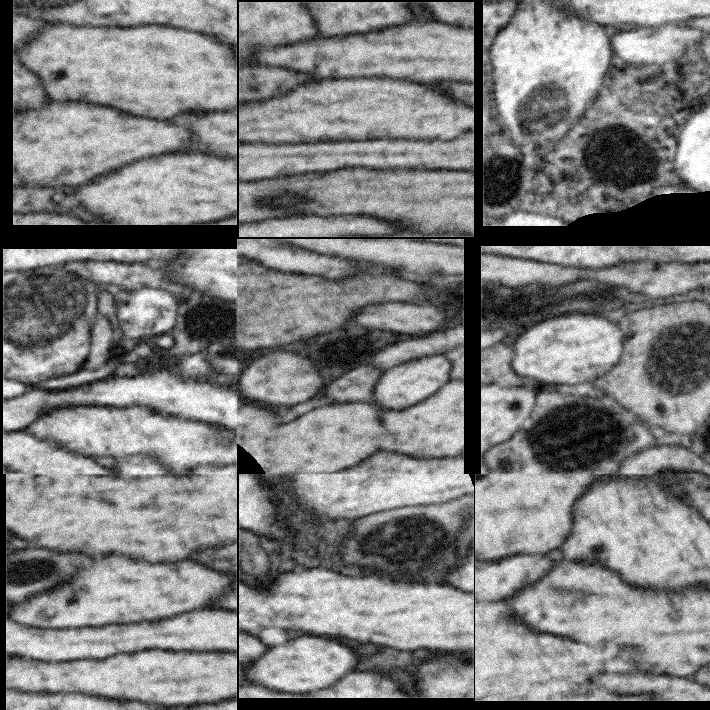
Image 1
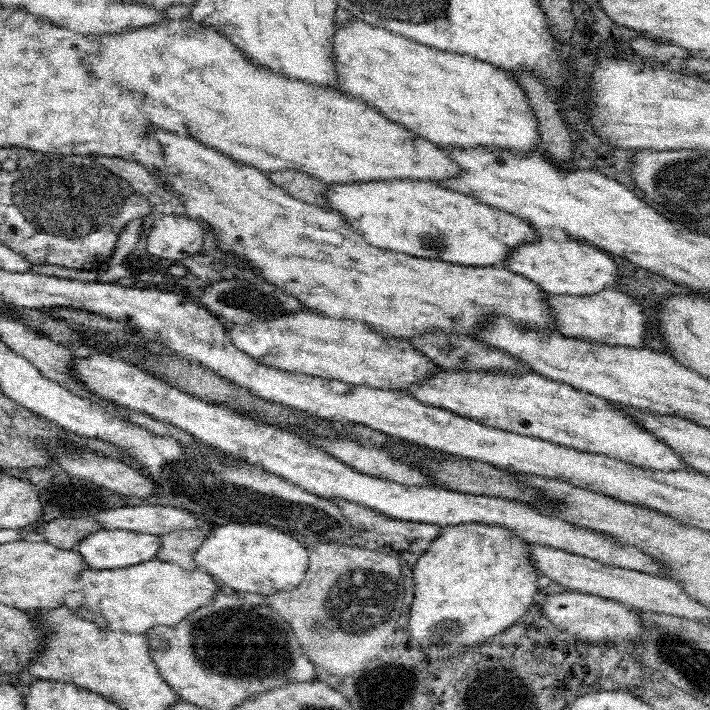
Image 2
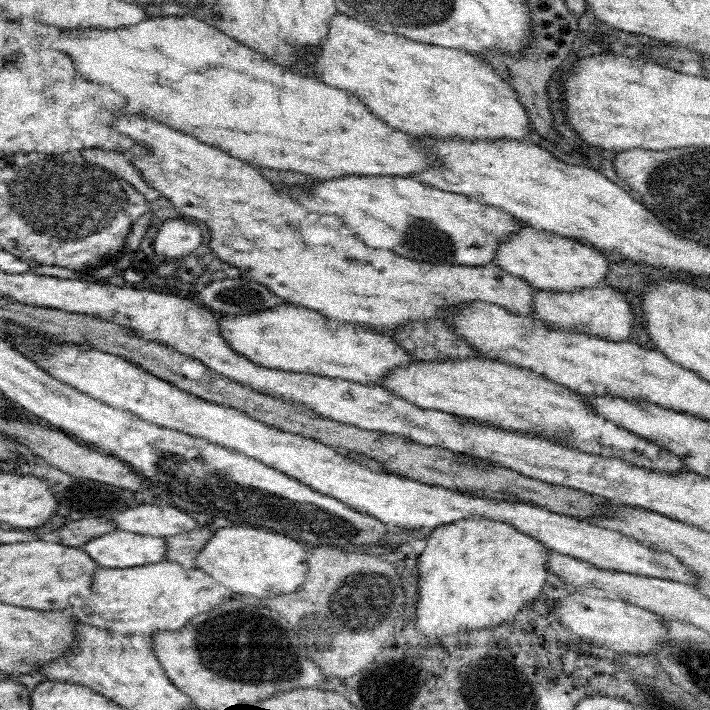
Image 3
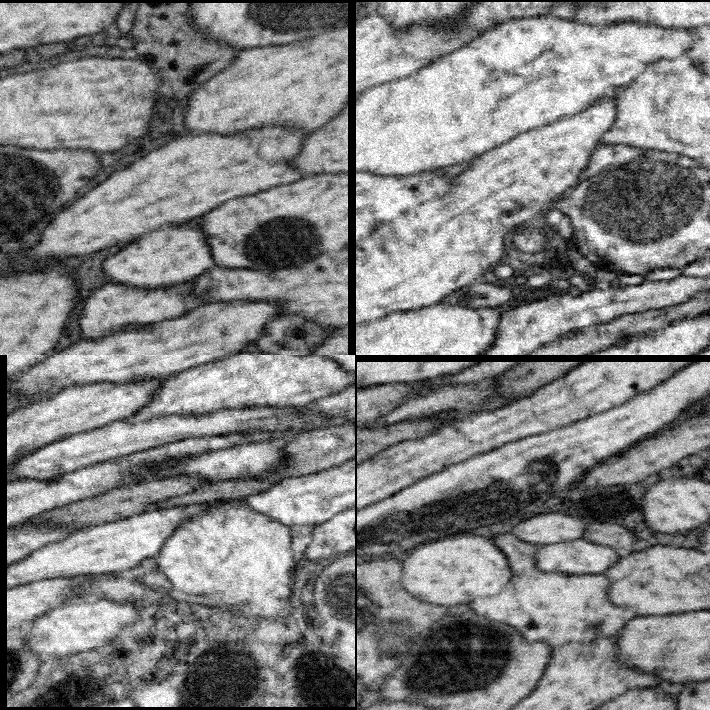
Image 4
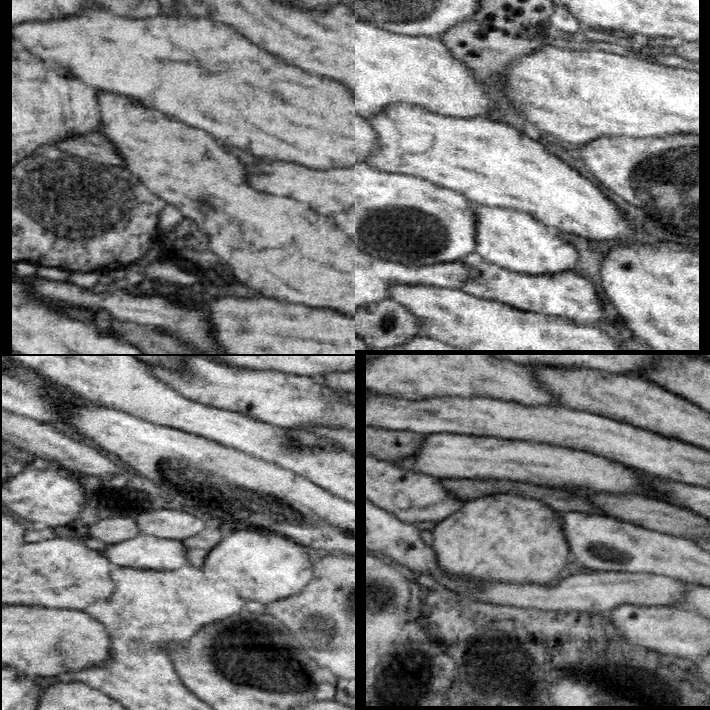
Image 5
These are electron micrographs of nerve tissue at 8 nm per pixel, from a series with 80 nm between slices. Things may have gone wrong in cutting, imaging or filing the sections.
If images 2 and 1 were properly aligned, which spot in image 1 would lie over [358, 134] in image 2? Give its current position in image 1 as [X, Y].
[63, 132]

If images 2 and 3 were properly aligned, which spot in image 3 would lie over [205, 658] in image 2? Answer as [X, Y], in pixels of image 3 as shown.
[205, 658]

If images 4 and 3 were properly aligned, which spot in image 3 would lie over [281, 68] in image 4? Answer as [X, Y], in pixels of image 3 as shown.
[421, 65]

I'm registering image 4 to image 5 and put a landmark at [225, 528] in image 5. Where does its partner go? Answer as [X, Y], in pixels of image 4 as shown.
[486, 534]

